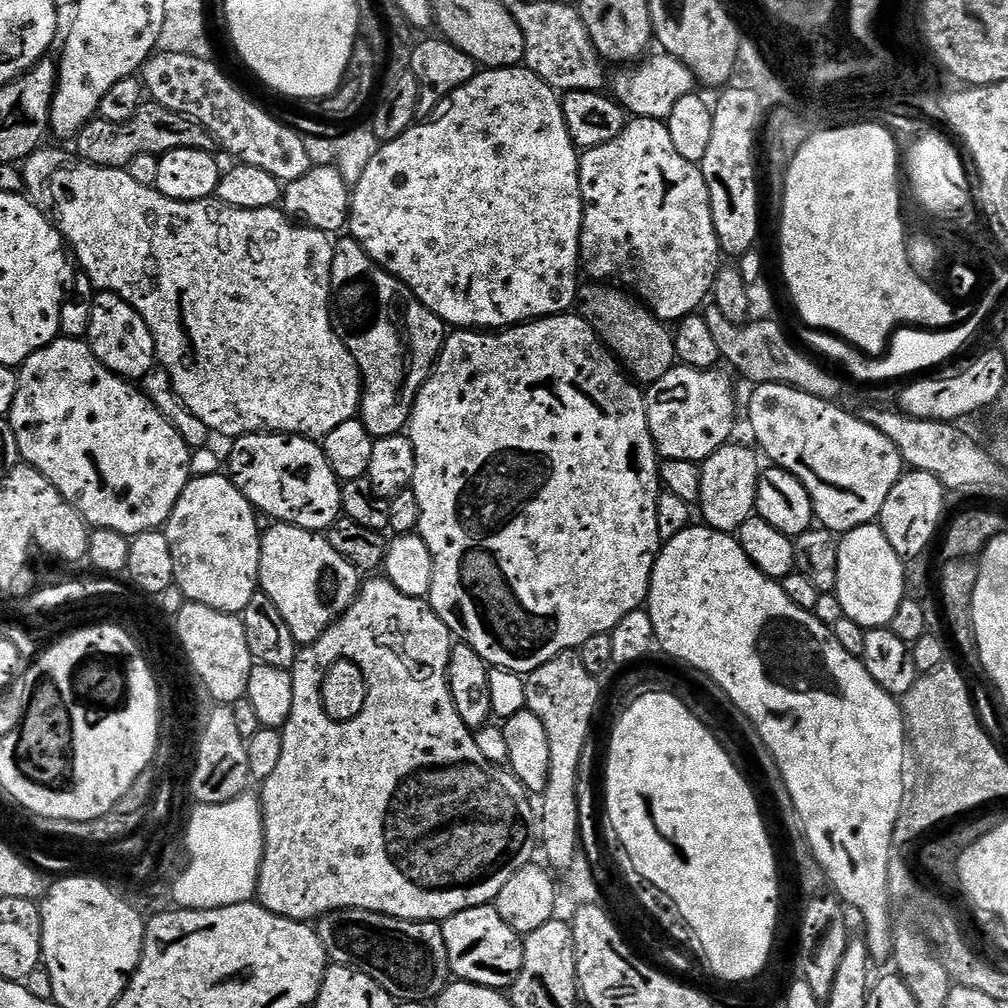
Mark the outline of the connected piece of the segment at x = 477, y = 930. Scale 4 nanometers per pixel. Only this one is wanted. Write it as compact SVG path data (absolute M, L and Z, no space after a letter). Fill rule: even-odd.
M483 904L470 910L462 910L443 921L446 954L452 976L466 984L477 984L497 990L511 989L522 970L524 941L498 914L495 906Z

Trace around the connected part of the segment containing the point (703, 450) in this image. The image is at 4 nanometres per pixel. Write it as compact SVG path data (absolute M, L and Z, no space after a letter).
M680 364L671 368L666 378L658 378L658 382L646 388L646 418L650 426L650 434L656 443L656 451L663 459L681 460L700 464L714 450L718 450L733 439L732 431L736 428L736 392L732 389L731 371L723 367L691 368Z

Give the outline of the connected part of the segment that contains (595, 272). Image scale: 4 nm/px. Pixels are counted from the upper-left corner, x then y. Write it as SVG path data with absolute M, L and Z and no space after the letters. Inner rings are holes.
M637 116L625 123L624 132L618 134L614 142L583 149L580 157L580 189L584 203L580 231L580 263L583 271L588 271L592 275L589 277L596 282L619 282L665 322L679 322L699 313L702 305L711 297L716 274L722 267L722 253L718 234L714 230L706 178L698 164L686 162L686 158L678 154L667 123Z

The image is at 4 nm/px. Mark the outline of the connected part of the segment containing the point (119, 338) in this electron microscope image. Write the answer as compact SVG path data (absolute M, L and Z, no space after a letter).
M100 292L92 301L92 317L86 343L111 372L123 376L126 380L143 381L144 375L158 364L156 343L138 310L134 310L132 304L127 304L125 300L109 292Z

